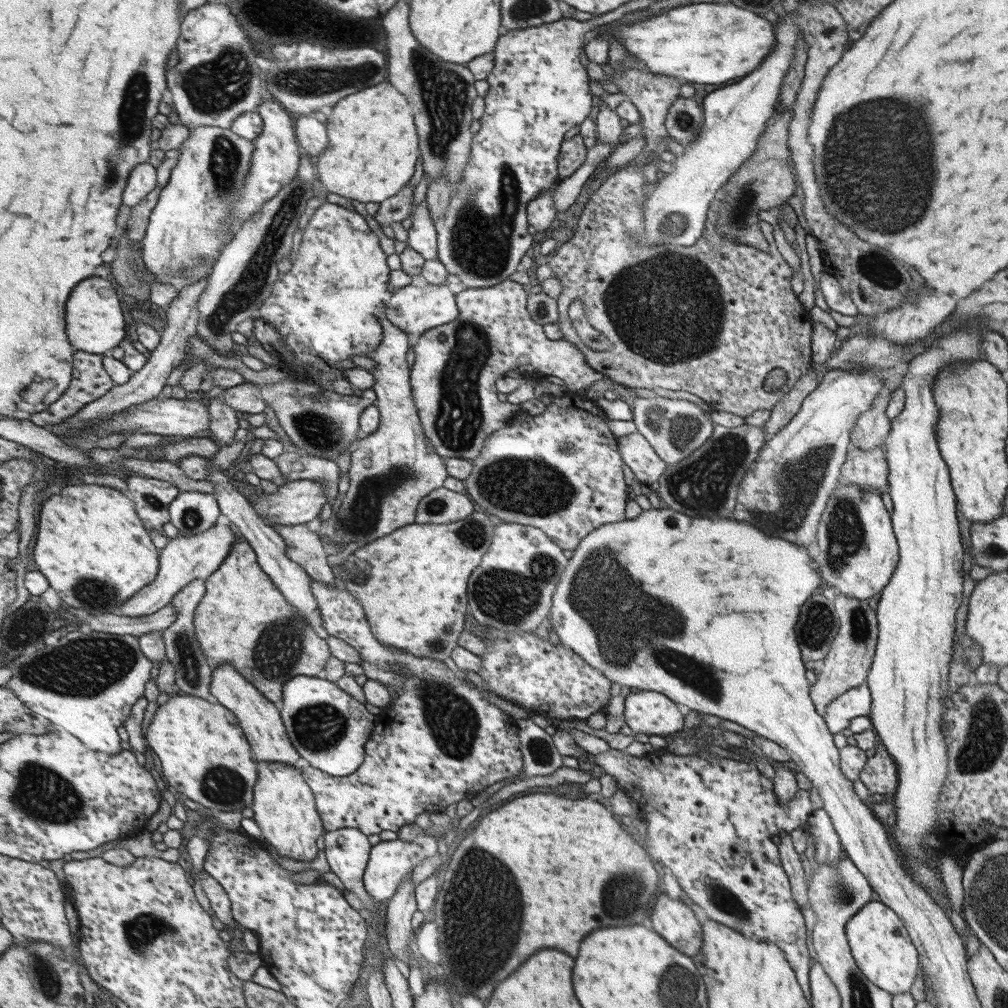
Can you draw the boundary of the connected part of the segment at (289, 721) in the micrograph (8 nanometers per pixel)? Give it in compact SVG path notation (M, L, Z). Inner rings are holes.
M296 676L286 684L281 713L293 743L311 766L336 777L348 777L365 763L365 745L369 742L376 715L370 714L364 702L330 680L312 676Z

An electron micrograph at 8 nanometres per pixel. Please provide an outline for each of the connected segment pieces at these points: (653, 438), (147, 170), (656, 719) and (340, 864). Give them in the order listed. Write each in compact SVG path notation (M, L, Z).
M661 396L652 398L636 397L633 422L638 432L644 435L657 455L667 466L678 464L698 450L714 434L716 423L710 419L711 412L705 412L696 403L683 399L666 399Z
M144 163L136 167L130 177L129 187L125 190L125 204L130 208L138 207L158 187L158 168L156 166Z
M640 690L625 698L625 724L636 733L664 736L683 730L684 716L670 697Z
M341 828L326 832L325 840L332 872L341 878L348 892L354 892L363 900L365 908L372 911L378 902L365 888L364 874L373 848L368 835L359 828Z

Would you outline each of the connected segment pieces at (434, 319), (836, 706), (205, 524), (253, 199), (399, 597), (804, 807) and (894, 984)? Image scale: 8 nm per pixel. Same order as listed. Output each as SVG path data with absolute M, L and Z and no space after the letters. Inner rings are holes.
M428 283L424 287L408 285L394 291L390 304L387 304L385 308L385 314L388 316L388 320L402 329L402 332L409 332L412 337L416 338L431 328L452 323L459 315L458 309L456 302L454 302L454 294L450 292L448 285Z
M862 683L860 687L854 687L836 697L836 700L827 704L825 712L829 731L838 734L850 726L852 718L868 717L871 713L871 702L871 692L867 683Z
M186 492L172 503L171 522L184 536L196 536L216 526L222 508L217 496L209 492Z
M268 97L260 106L259 113L264 117L265 130L256 140L256 153L252 161L252 171L246 179L247 185L243 188L242 200L238 203L238 218L244 224L256 212L264 208L268 200L274 200L286 187L294 183L301 172L302 152L296 136L296 120L290 111L278 99Z
M476 509L469 518L450 524L408 524L372 544L361 546L350 555L344 562L343 577L365 608L374 636L388 648L398 648L416 657L440 661L450 658L466 624L468 578L490 548L495 527L484 510Z
M698 729L689 740L698 747L696 755L675 756L668 752L662 756L652 753L636 758L626 754L625 751L609 748L600 755L594 755L594 758L596 764L605 770L605 774L611 774L616 778L618 788L624 790L642 808L644 818L648 822L646 848L650 850L650 856L662 862L666 868L670 868L670 872L678 878L682 890L702 907L710 919L736 929L746 937L770 942L780 948L808 996L810 990L808 974L811 974L810 954L806 946L808 934L802 912L798 910L798 905L805 906L809 902L806 894L808 883L802 867L803 862L794 849L789 833L802 827L807 822L808 816L815 811L810 802L810 791L798 789L792 800L781 802L777 796L774 796L775 790L772 790L770 779L764 778L762 774L758 778L758 768L755 763L710 755L704 749L706 744L702 739L703 736L705 733L702 729ZM774 834L779 834L781 856L778 856L776 844L772 844L770 840Z
M870 901L853 917L854 924L850 924L849 944L861 971L872 984L878 985L878 988L890 994L908 992L916 980L916 974L920 970L918 964L921 962L918 962L919 950L901 917L889 905L882 904L882 901Z

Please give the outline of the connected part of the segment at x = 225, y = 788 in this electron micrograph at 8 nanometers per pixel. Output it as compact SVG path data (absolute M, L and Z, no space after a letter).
M182 692L172 696L165 705L158 708L146 738L154 755L164 766L164 779L190 799L216 813L242 812L244 808L254 808L255 792L261 778L260 764L255 759L253 744L241 725L239 716L222 702L214 704L206 698Z

